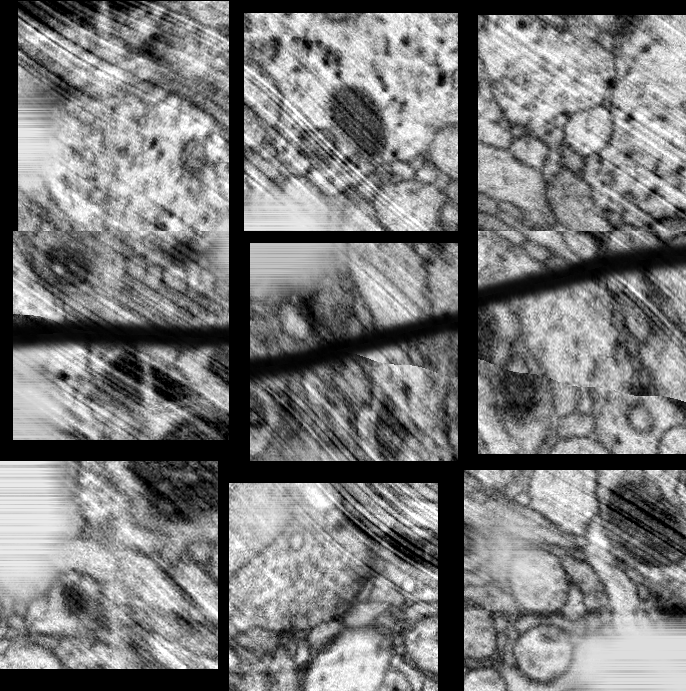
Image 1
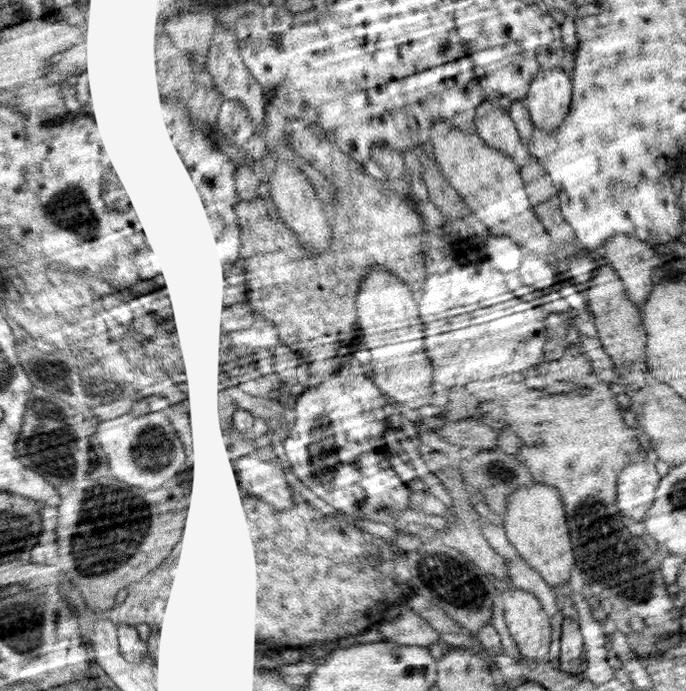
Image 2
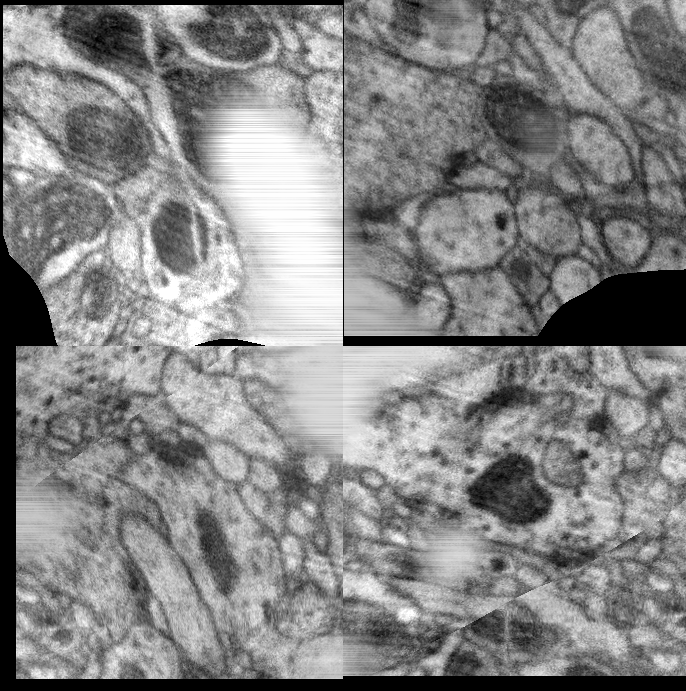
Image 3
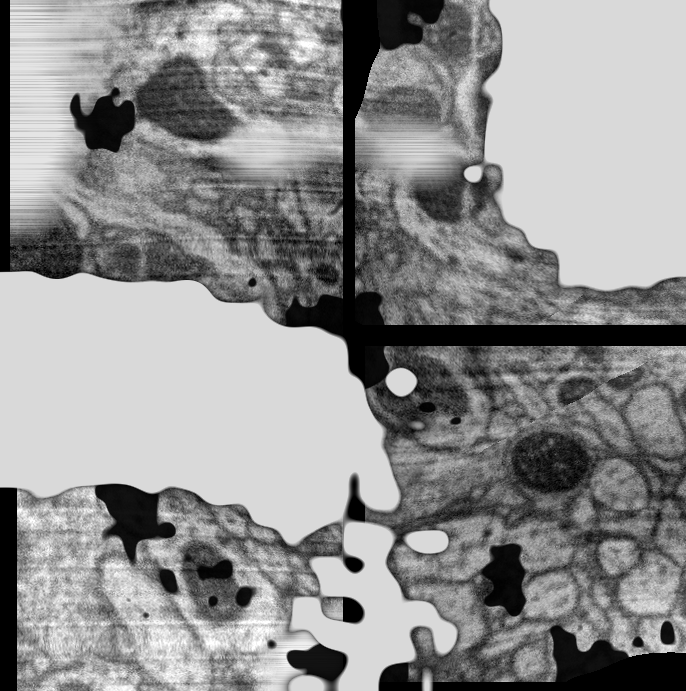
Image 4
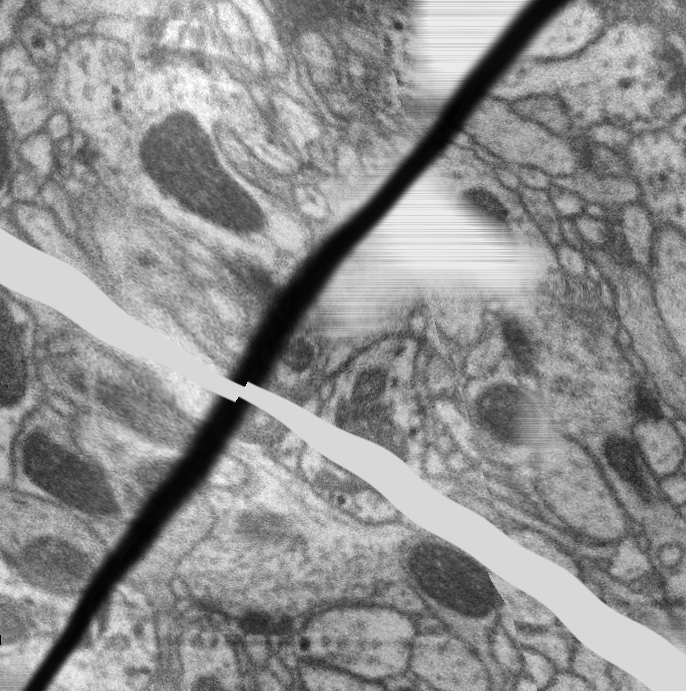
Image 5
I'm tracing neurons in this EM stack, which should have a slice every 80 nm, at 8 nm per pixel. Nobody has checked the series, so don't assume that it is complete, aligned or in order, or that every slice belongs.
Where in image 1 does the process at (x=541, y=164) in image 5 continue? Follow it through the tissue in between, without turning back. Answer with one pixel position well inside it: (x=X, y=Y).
(x=492, y=170)

